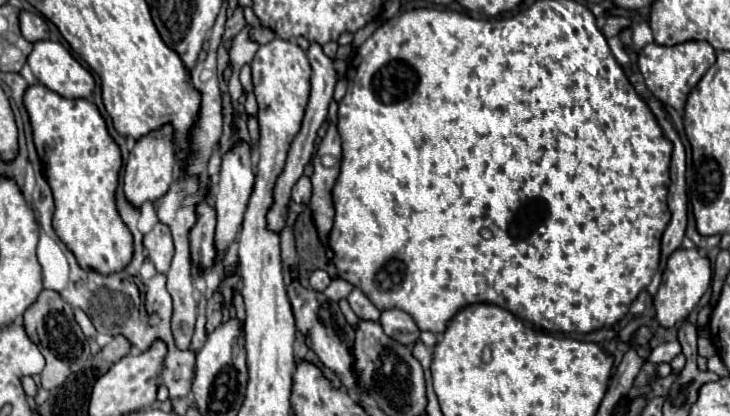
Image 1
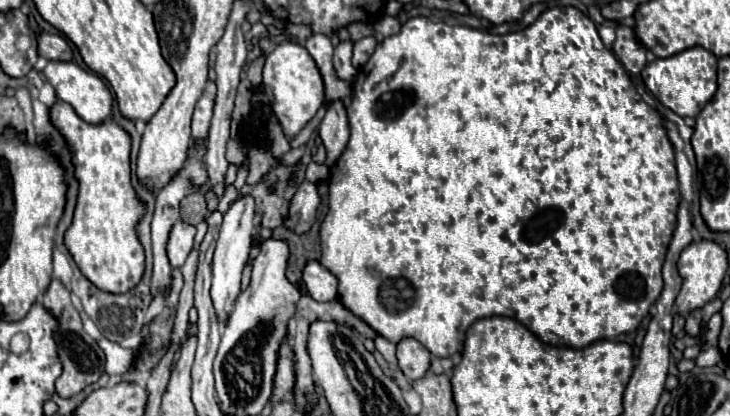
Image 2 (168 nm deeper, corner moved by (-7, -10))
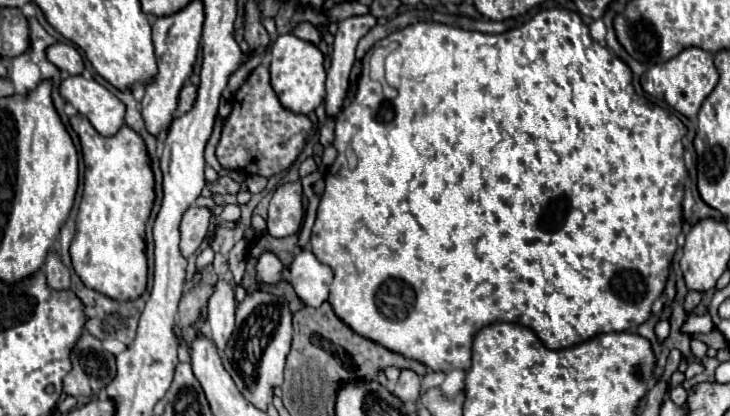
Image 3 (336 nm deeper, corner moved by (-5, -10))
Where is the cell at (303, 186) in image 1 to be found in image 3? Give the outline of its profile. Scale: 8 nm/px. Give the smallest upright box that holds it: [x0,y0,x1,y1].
[268,183,304,237]

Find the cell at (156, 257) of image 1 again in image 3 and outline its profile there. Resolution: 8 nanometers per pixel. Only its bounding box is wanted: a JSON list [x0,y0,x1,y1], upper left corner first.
[180,207,210,257]

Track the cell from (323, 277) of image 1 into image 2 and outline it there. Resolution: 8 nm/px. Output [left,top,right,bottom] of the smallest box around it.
[302,261,338,301]

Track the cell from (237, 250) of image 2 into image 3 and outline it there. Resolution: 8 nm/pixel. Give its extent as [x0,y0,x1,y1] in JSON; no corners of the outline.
[208,279,234,351]

